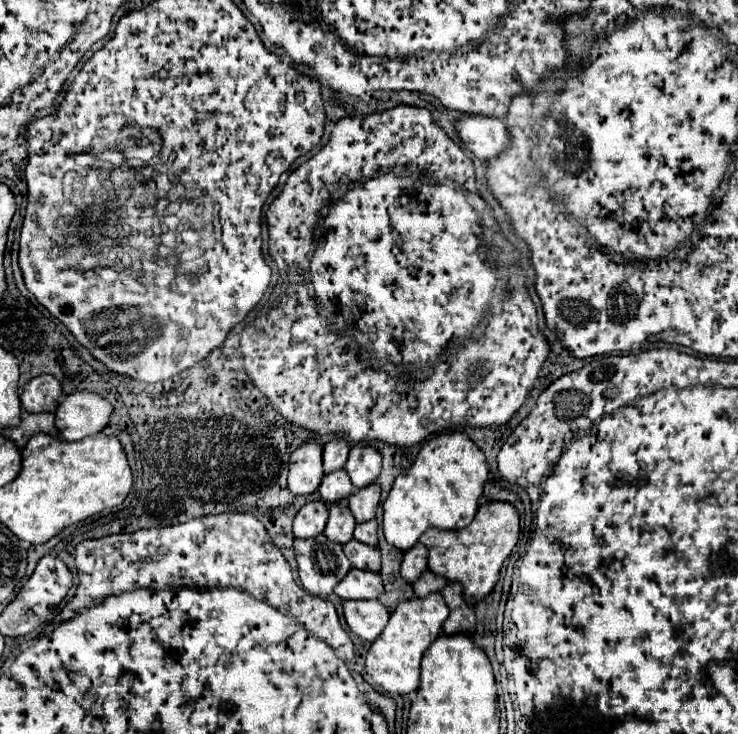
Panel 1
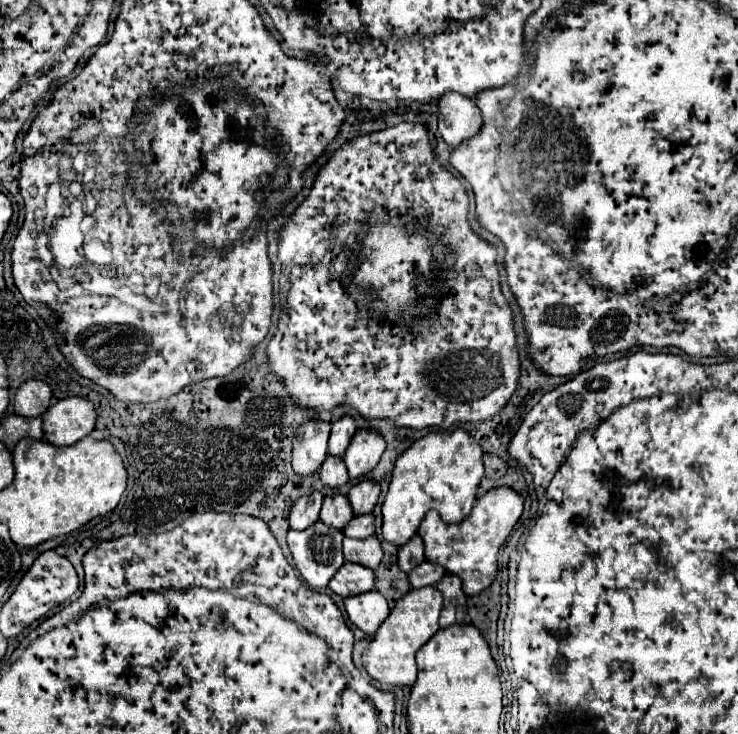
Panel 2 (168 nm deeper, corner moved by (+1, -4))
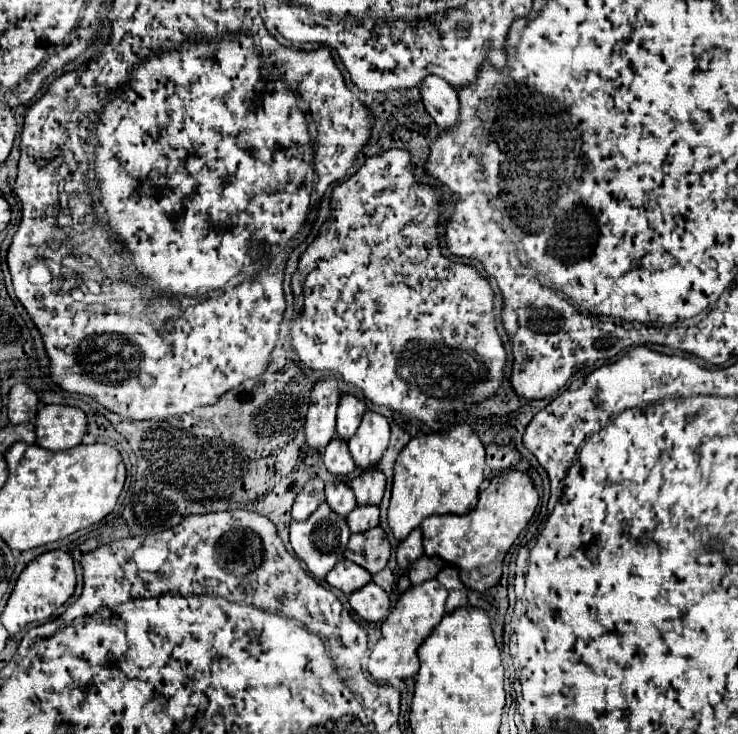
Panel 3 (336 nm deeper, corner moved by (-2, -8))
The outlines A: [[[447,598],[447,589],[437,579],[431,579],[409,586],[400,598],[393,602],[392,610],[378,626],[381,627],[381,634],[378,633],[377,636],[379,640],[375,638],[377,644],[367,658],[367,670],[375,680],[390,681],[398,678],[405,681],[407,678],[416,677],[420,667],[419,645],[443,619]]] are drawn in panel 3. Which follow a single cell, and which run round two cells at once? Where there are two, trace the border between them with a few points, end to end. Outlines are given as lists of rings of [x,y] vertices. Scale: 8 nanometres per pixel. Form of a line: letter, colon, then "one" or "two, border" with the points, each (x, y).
A: one

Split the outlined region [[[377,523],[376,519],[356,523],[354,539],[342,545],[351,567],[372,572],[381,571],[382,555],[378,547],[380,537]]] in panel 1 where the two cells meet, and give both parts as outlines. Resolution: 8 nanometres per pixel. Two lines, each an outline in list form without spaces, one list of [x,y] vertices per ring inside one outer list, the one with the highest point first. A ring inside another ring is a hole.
[[[367,520],[365,522],[356,523],[354,529],[354,539],[363,544],[370,544],[371,546],[378,545],[380,537],[378,535],[377,520]]]
[[[351,539],[342,545],[343,553],[349,559],[351,567],[361,570],[380,572],[382,567],[382,555],[378,545],[363,544],[357,539]]]

